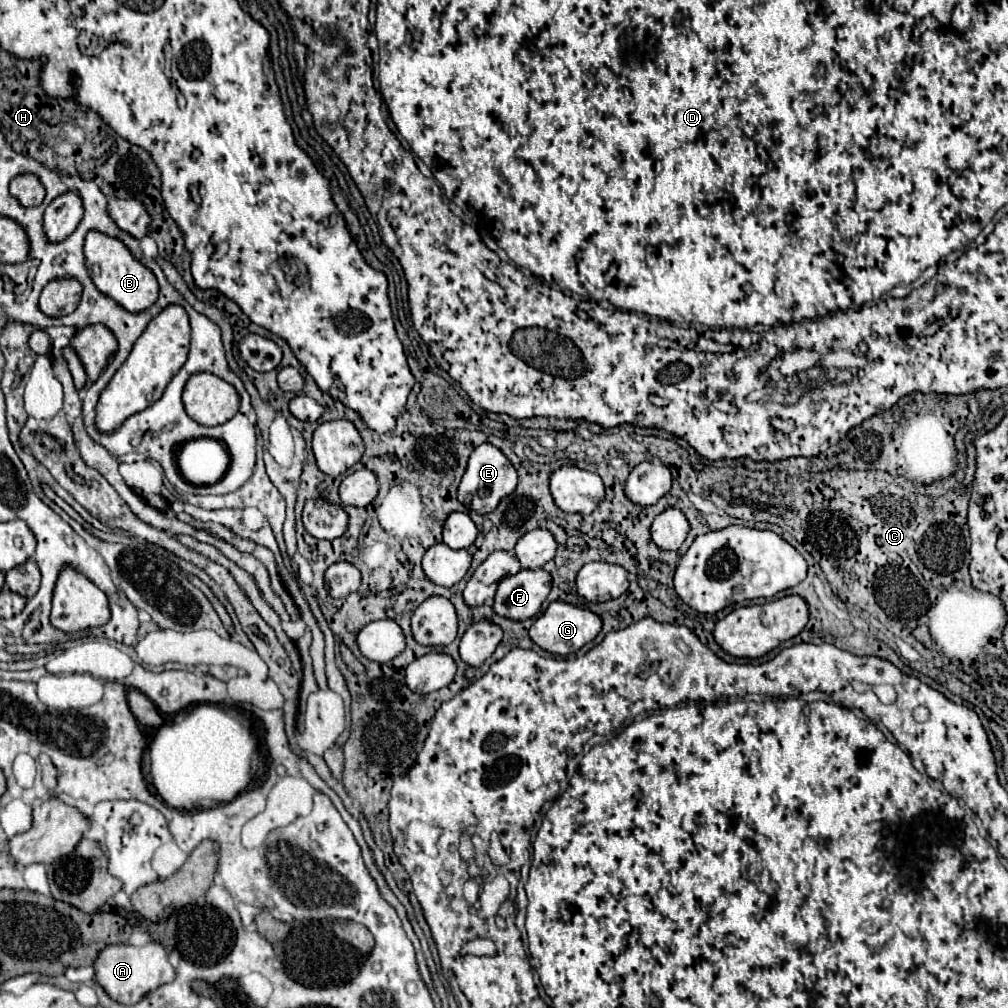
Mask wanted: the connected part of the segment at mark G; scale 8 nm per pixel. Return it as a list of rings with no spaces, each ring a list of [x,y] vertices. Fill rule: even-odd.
[[[553,601],[547,607],[545,615],[537,617],[535,623],[531,625],[529,637],[543,651],[549,651],[553,655],[571,655],[571,653],[579,651],[583,645],[587,645],[589,641],[593,641],[599,631],[601,631],[601,619],[595,613],[591,613],[589,609],[581,609],[577,605],[569,605],[569,603],[561,603],[561,601]]]

